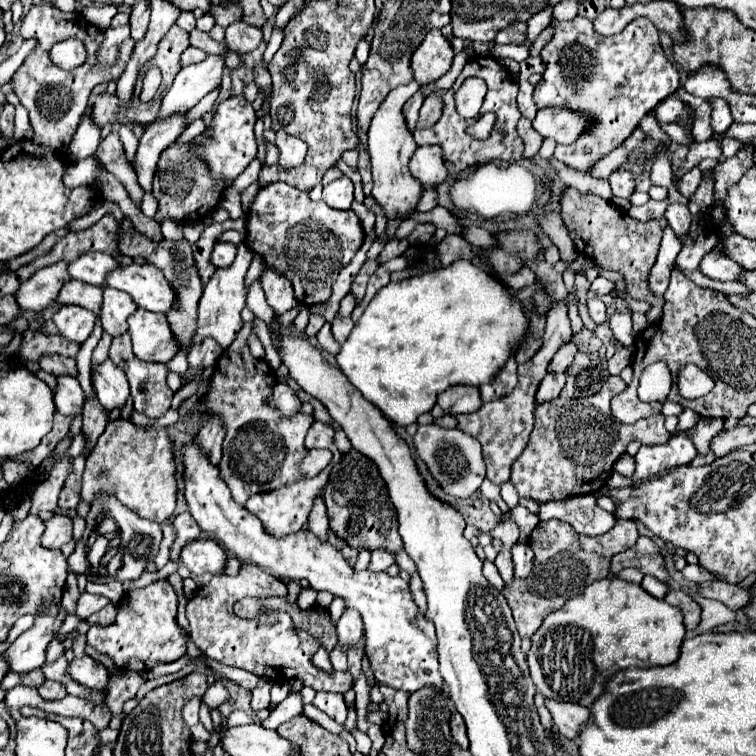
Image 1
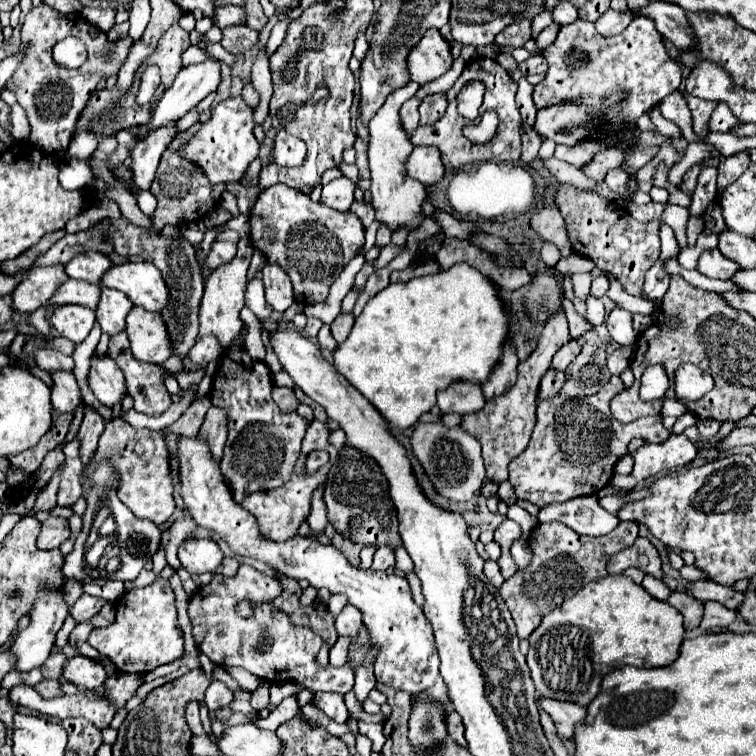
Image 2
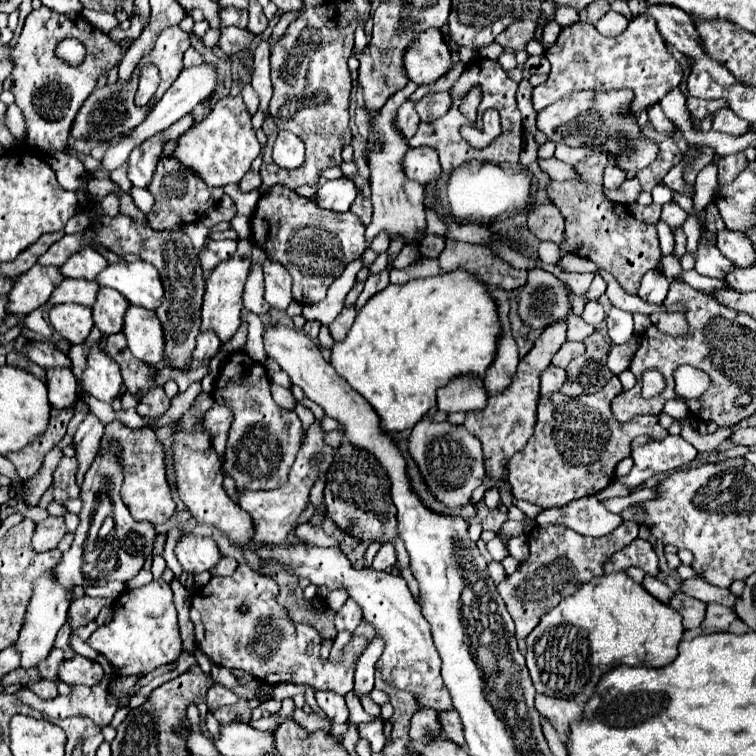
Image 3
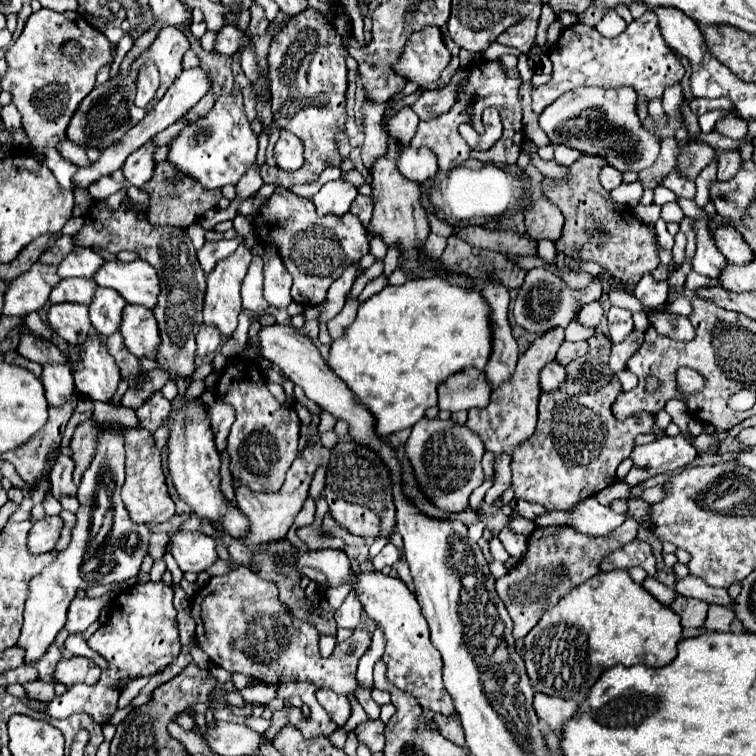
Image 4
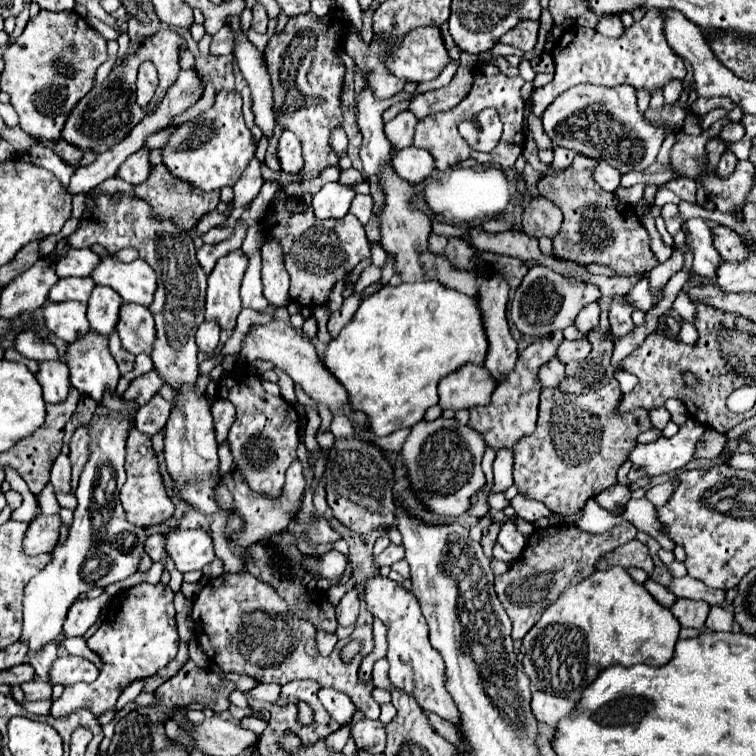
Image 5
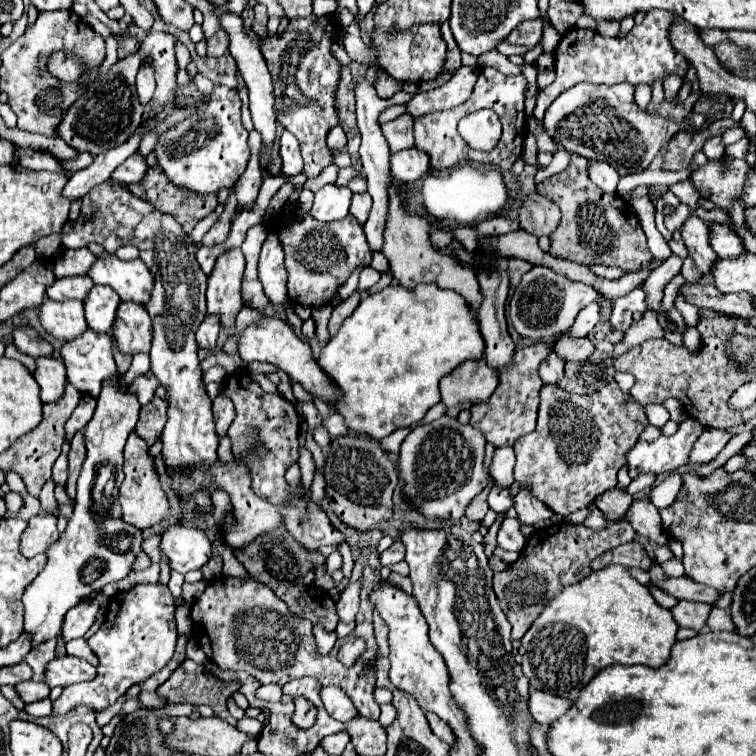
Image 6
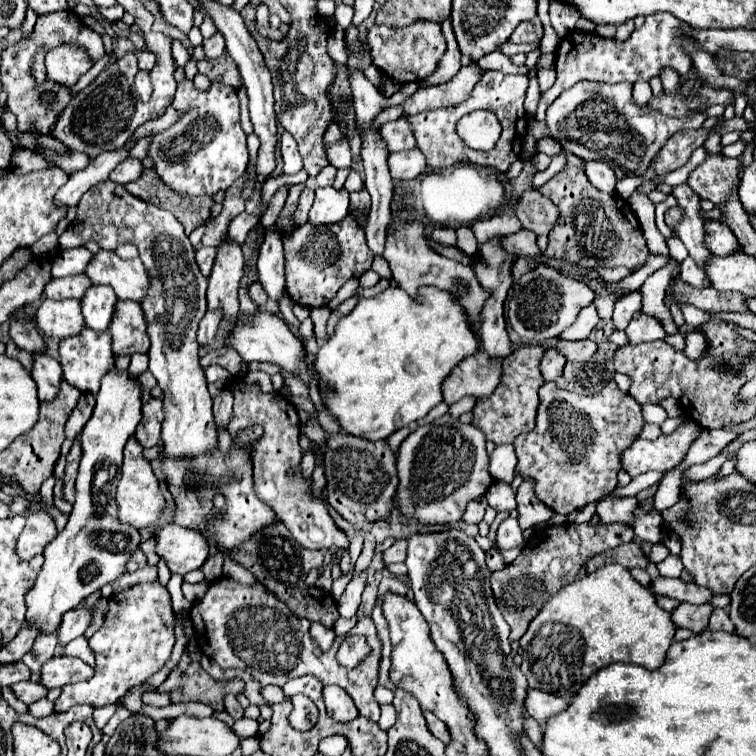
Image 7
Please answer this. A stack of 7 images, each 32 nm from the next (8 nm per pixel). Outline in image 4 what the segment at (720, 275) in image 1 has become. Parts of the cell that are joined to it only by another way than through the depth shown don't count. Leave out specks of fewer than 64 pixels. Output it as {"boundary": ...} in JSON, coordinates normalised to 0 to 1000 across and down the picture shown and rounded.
{"boundary":[[[915,291],[915,304],[921,307],[921,347],[915,347],[915,357],[937,368],[950,368],[952,354],[958,354],[960,344],[944,325],[937,294]]]}

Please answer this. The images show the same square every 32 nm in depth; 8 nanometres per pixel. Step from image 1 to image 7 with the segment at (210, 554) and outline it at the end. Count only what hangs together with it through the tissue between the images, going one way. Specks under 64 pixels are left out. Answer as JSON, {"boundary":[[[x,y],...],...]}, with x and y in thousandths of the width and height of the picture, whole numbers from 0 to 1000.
{"boundary":[[[233,693],[209,696],[204,704],[206,733],[220,743],[228,759],[246,759],[262,754],[275,738],[275,714],[265,704],[238,698]]]}

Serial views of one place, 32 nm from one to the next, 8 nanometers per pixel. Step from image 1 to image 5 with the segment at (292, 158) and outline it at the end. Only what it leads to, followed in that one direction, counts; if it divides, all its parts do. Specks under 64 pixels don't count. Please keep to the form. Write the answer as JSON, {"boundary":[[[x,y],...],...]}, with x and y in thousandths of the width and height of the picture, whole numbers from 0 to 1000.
{"boundary":[[[376,172],[373,180],[370,180],[370,188],[368,188],[368,209],[370,209],[370,217],[373,217],[373,228],[394,230],[399,225],[397,188],[381,172]]]}

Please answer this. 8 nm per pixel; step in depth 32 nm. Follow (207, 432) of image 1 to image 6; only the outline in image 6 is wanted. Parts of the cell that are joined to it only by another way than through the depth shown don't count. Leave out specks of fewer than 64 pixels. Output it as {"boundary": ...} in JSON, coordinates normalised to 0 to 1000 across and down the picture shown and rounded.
{"boundary":[[[288,521],[283,526],[280,542],[283,542],[283,556],[286,556],[286,571],[288,571],[288,577],[296,577],[302,563],[310,556],[310,534],[299,521]]]}

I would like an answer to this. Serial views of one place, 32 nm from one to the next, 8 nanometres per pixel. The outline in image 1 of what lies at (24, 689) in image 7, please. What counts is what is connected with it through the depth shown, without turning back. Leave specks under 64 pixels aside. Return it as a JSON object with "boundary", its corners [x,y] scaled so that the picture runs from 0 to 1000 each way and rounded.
{"boundary":[[[61,899],[56,907],[50,907],[50,915],[58,926],[79,926],[87,921],[87,913],[79,902],[71,902],[71,899]]]}

